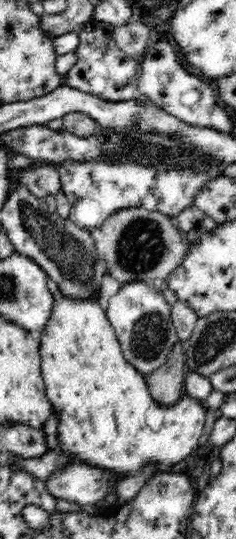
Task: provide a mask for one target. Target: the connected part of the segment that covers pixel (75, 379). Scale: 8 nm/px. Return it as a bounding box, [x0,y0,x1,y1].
[40,280,207,479]

